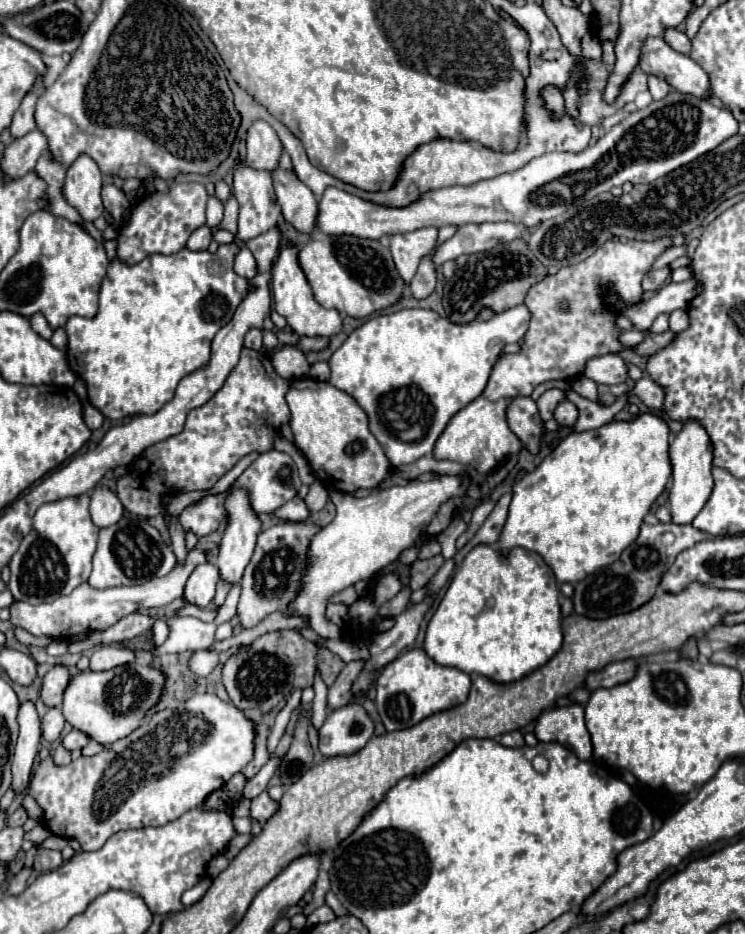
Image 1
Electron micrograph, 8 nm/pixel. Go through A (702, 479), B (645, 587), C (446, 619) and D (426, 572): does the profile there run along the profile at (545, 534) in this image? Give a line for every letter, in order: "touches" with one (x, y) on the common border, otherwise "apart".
A: touches (671, 466)
B: touches (614, 561)
C: touches (531, 551)
D: apart

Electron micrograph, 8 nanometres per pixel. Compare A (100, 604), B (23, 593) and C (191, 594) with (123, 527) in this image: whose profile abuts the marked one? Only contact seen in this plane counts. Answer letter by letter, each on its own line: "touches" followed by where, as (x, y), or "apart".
A: touches (129, 585)
B: touches (93, 554)
C: apart

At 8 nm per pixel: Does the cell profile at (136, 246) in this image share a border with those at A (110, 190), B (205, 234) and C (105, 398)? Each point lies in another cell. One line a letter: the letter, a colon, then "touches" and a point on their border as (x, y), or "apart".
A: touches (126, 219)
B: touches (193, 231)
C: touches (147, 256)

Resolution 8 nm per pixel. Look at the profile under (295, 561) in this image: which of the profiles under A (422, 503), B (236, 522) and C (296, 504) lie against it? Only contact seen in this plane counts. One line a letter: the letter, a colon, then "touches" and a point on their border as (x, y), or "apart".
A: touches (303, 570)
B: touches (251, 556)
C: touches (292, 521)

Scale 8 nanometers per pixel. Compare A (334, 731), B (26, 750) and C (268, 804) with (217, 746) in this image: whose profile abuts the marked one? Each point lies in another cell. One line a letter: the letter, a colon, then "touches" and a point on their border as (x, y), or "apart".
A: apart
B: touches (31, 774)
C: apart

